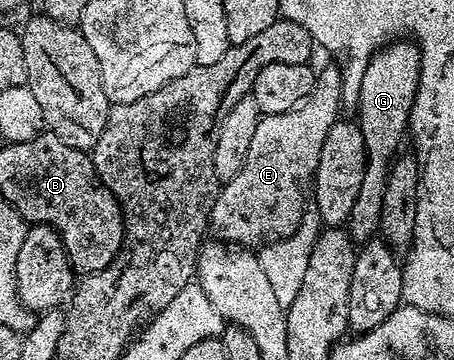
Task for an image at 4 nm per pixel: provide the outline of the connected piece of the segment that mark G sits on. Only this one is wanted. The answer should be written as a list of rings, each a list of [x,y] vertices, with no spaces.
[[[398,38],[387,43],[367,60],[356,101],[356,123],[368,150],[383,148],[386,152],[399,151],[397,148],[402,144],[402,136],[404,140],[410,127],[410,111],[416,98],[421,65],[422,51],[410,38]]]

